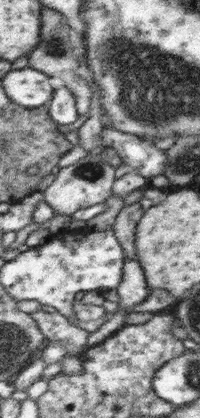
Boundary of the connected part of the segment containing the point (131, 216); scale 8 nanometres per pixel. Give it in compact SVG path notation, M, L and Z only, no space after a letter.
M129 204L124 206L114 224L114 230L119 242L126 251L126 256L129 256L129 258L135 260L135 262L139 262L137 246L135 246L135 240L137 240L137 238L135 238L135 232L137 232L137 224L139 224L141 216L143 216L141 204Z

